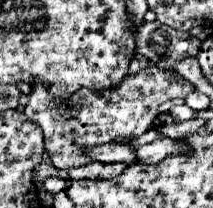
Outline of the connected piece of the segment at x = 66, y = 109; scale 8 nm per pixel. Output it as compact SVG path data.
M147 66L137 74L127 74L117 86L109 90L81 90L73 102L57 102L41 82L31 82L29 102L25 106L25 116L37 126L41 126L45 134L45 150L55 168L71 170L91 160L85 150L113 142L115 138L139 138L147 130L151 130L153 122L159 118L159 106L167 100L183 100L183 96L193 92L193 84L181 78L177 72L159 70L157 66Z

